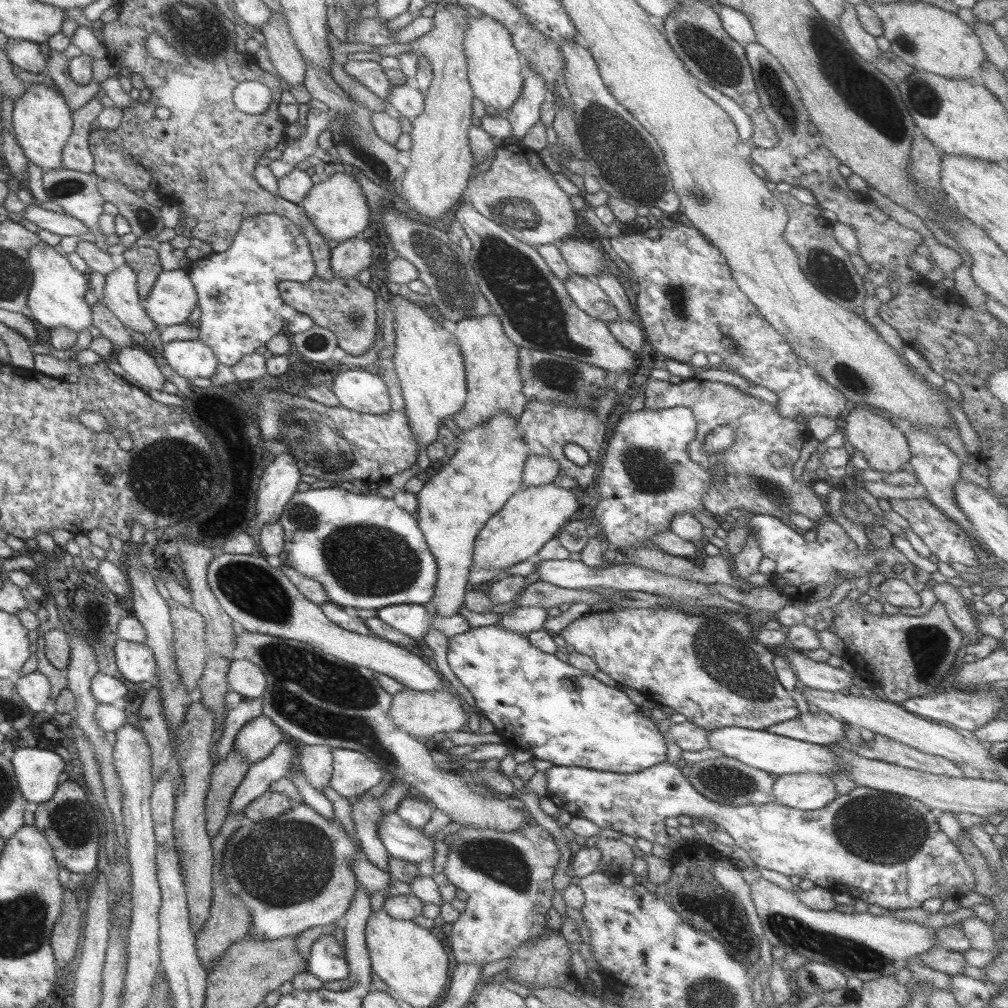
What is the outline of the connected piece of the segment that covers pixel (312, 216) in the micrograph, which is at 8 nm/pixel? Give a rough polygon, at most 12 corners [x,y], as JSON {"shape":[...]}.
{"shape":[[354,174],[313,184],[300,205],[319,236],[364,235],[370,208]]}

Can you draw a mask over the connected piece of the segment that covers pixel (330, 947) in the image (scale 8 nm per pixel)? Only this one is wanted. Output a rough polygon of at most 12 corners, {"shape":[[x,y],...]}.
{"shape":[[332,931],[310,947],[307,971],[322,982],[350,970]]}

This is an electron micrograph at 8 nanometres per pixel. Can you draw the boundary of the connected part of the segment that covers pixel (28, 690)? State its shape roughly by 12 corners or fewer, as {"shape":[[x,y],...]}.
{"shape":[[36,670],[13,679],[30,711],[50,707],[51,684]]}

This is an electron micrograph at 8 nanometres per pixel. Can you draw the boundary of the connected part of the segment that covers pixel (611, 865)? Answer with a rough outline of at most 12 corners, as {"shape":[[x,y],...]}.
{"shape":[[600,838],[597,871],[610,878],[632,873],[633,847]]}

